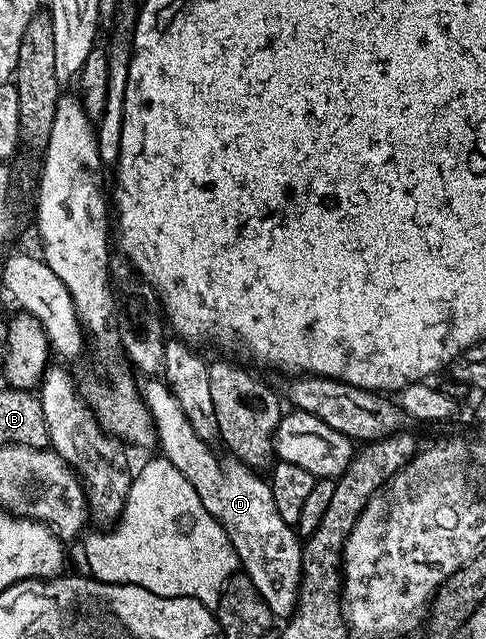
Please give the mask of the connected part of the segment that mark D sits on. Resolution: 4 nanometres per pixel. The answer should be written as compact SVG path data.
M150 378L145 381L146 389L142 388L140 395L145 401L146 407L150 409L150 416L154 420L154 431L156 433L156 444L161 455L166 457L188 482L192 482L192 490L200 494L200 502L204 502L204 510L216 518L216 522L228 534L232 542L234 552L238 556L241 571L260 590L260 598L268 602L268 610L275 618L289 618L298 609L298 589L302 587L302 546L297 531L291 525L276 514L276 502L272 498L269 479L262 480L255 469L249 468L241 460L226 458L221 460L216 453L210 449L211 445L207 441L201 440L192 430L188 418L184 418L184 410L180 410L180 402L170 395L169 387L161 379Z

